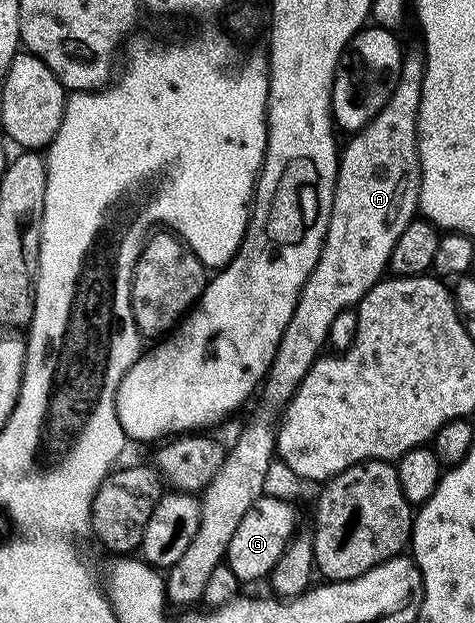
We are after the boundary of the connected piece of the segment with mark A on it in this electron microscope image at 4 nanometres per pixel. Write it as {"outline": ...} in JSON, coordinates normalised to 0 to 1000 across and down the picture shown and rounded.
{"outline":[[[891,82],[851,83],[851,96],[842,101],[842,124],[800,181],[768,204],[739,220],[733,233],[722,233],[712,250],[707,266],[707,303],[699,319],[699,342],[691,358],[691,374],[682,379],[682,393],[674,403],[669,421],[657,438],[632,461],[632,477],[619,491],[619,504],[594,536],[573,576],[573,589],[552,612],[545,624],[547,650],[531,661],[522,682],[507,690],[491,709],[488,719],[478,721],[472,746],[438,782],[425,791],[421,811],[421,849],[408,857],[408,870],[392,876],[392,889],[373,905],[362,907],[349,918],[349,950],[371,970],[404,973],[413,961],[438,944],[455,910],[474,904],[480,891],[484,867],[509,838],[518,819],[549,796],[558,795],[556,775],[564,770],[564,756],[573,751],[573,738],[581,732],[581,690],[594,666],[594,657],[613,640],[623,623],[640,610],[640,602],[667,583],[676,570],[674,557],[699,526],[699,518],[716,507],[722,494],[756,490],[758,482],[777,469],[792,451],[811,441],[817,416],[829,401],[829,388],[867,358],[884,332],[884,233],[880,230],[880,207],[884,202],[884,165],[888,164],[888,138],[893,136],[893,112],[897,90]]]}

